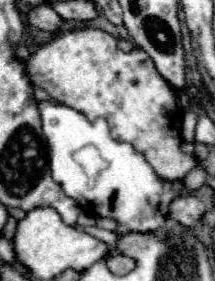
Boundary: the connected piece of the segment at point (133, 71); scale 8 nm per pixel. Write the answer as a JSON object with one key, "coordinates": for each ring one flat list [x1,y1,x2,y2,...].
{"coordinates":[[93,26,63,30,29,56,29,60,25,62,25,72,31,84,43,88,55,102,85,112,89,120,95,120,99,116,105,118,111,126,111,136,121,142,133,144,133,148,145,156,145,160,151,164,151,168,161,180,171,184,183,182,185,176,199,164,193,154,185,154,181,150,183,110,177,102,177,90,157,72,153,60,143,48,133,48,131,52,123,52,117,46,115,36]]}

